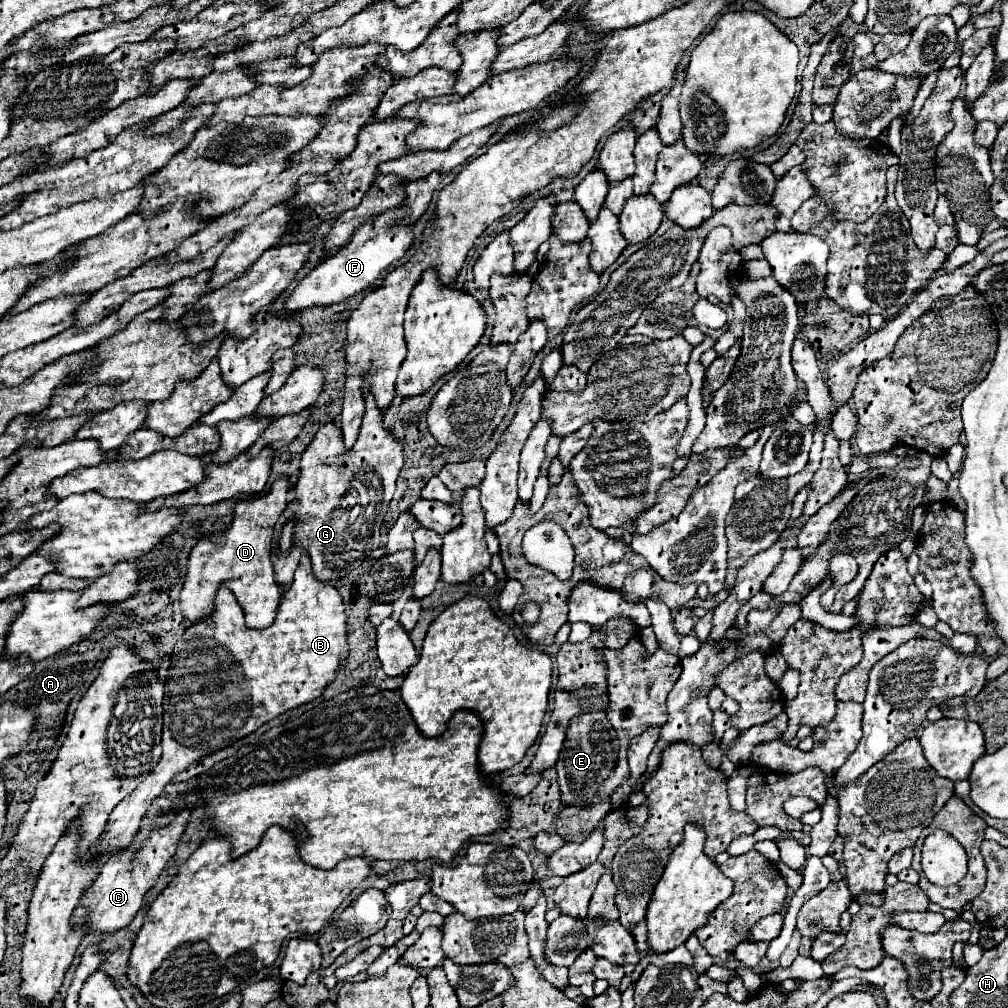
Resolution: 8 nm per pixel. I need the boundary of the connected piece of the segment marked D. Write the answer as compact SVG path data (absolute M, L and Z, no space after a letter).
M284 479L276 481L264 497L252 501L238 501L236 515L230 527L226 529L226 541L214 545L210 539L202 539L190 553L188 559L188 573L184 587L180 591L180 609L188 623L198 623L206 619L216 609L216 591L224 583L240 603L246 627L250 629L264 629L274 623L276 607L280 603L280 587L274 581L274 569L270 561L270 543L272 543L272 529L282 515L288 503L288 483Z

